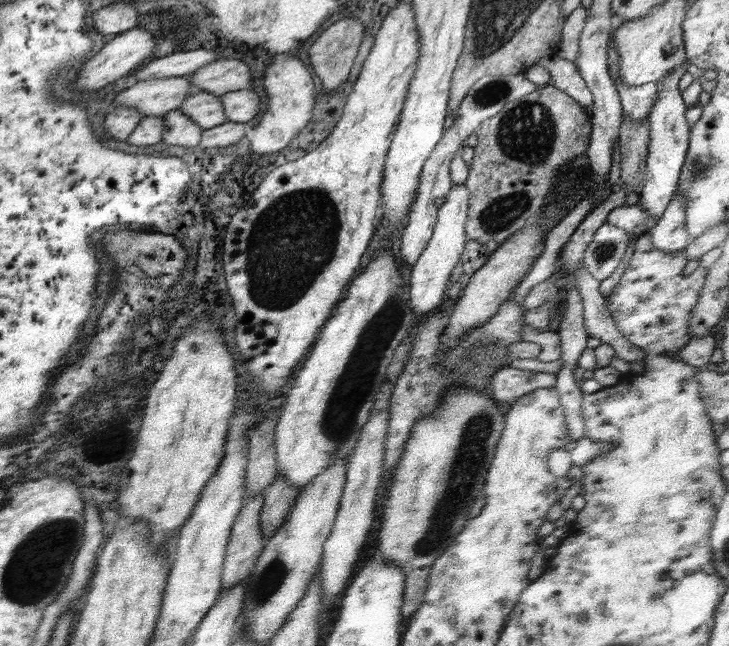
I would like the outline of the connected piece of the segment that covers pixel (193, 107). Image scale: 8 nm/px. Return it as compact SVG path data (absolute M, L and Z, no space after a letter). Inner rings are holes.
M202 90L186 98L178 109L202 130L216 128L229 121L221 95L215 96Z

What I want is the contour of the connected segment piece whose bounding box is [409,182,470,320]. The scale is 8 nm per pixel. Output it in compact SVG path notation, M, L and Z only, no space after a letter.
M465 182L452 186L446 195L444 204L438 209L437 221L428 246L410 270L410 304L413 304L417 320L421 320L427 316L428 312L439 308L442 301L450 295L446 289L446 286L450 286L449 277L456 269L456 265L461 262L460 256L464 252L464 245L469 240L465 231L469 209L468 199L470 199L470 194L468 194Z

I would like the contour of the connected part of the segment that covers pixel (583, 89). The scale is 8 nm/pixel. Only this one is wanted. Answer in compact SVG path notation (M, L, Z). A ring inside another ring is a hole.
M557 54L543 56L538 65L546 67L551 76L551 84L571 96L587 110L593 108L594 97L574 61L560 58Z

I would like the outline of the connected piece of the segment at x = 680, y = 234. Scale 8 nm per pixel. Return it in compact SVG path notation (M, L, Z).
M678 191L660 216L658 222L648 228L652 244L664 252L682 251L694 238L686 230L686 198Z

